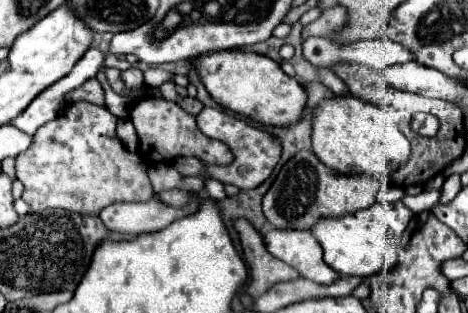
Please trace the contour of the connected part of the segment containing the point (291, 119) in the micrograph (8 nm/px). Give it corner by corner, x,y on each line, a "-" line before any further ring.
215,51
205,53
195,63
203,85
207,87
209,95
225,109
245,115
263,125
279,125
291,127
293,123
301,121
307,105
307,91
305,87
285,75
273,59
257,53
247,51

